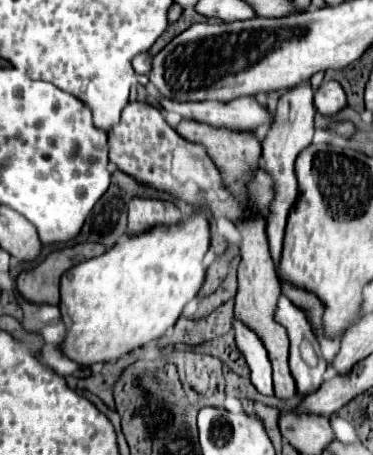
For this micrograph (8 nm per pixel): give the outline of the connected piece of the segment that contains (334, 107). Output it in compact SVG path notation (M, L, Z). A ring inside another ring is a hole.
M323 81L323 85L315 91L315 109L321 115L335 115L343 107L347 107L347 95L337 81Z

